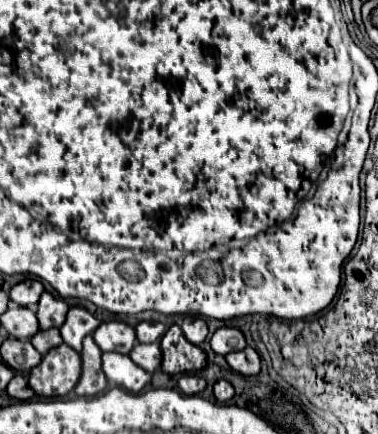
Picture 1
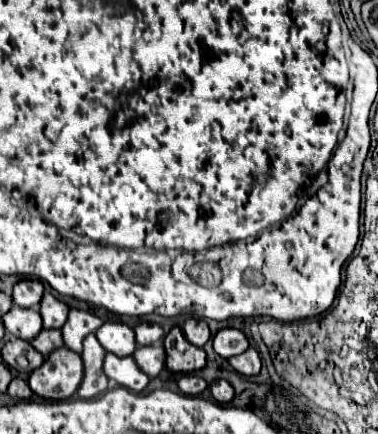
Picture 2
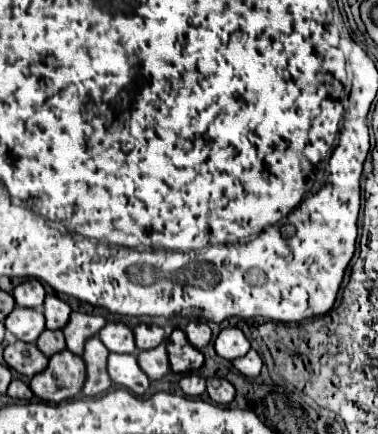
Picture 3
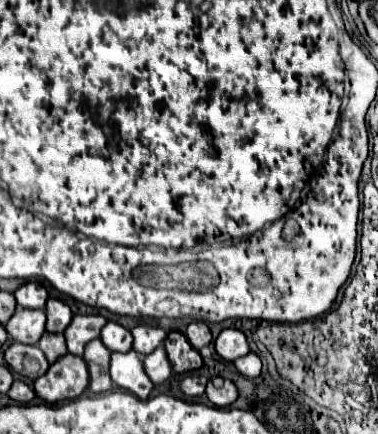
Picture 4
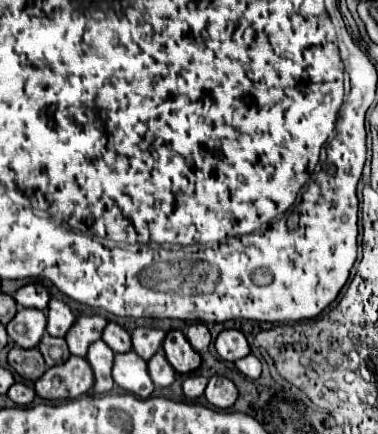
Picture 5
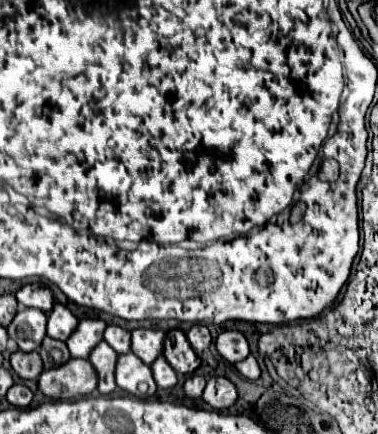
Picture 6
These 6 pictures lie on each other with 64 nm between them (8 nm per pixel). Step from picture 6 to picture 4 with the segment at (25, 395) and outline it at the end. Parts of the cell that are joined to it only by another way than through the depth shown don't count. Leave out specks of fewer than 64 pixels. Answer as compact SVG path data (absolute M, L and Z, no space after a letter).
M14 380L12 388L8 390L8 396L10 396L12 400L16 400L16 402L26 404L26 402L30 402L36 394L34 394L34 390L32 390L28 384L24 384L24 382L20 382L20 380Z

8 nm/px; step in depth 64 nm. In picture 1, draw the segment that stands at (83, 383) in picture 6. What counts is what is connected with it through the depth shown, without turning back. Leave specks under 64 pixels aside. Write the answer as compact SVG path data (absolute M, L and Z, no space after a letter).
M66 344L52 348L42 362L30 370L28 382L38 396L66 396L80 378L80 354Z

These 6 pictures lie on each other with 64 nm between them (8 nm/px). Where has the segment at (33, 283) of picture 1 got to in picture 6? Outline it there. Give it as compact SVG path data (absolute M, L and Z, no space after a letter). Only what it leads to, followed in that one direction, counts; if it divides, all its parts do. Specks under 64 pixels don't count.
M34 282L34 284L26 284L16 292L16 300L20 306L26 308L38 308L42 312L50 312L52 304L54 304L54 296L50 292L48 286Z

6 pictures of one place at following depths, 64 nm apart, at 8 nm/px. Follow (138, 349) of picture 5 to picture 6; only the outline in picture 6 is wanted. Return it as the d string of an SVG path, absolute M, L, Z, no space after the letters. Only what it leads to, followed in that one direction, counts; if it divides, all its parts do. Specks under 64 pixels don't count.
M150 328L132 330L132 352L146 364L152 364L156 356L162 352L164 332Z

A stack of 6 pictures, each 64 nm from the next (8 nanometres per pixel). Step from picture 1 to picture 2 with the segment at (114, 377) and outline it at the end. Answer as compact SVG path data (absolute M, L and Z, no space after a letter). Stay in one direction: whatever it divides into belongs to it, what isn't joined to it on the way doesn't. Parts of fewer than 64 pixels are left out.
M107 352L104 358L104 372L110 381L132 392L142 392L150 382L150 376L144 376L144 372L136 368L136 362L132 356L120 358L116 354Z

